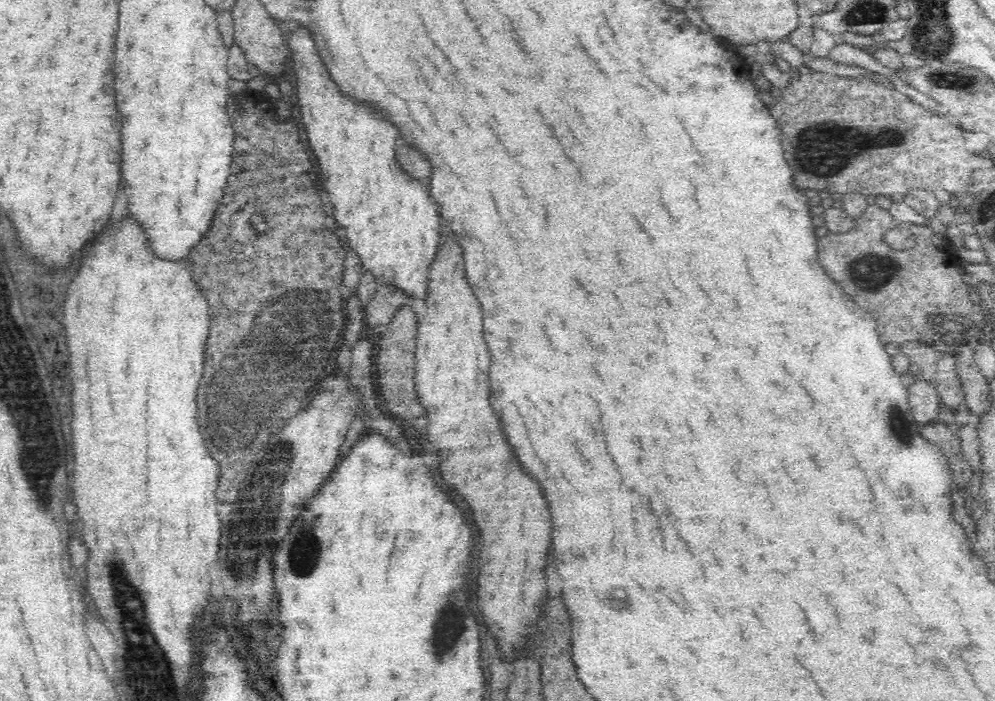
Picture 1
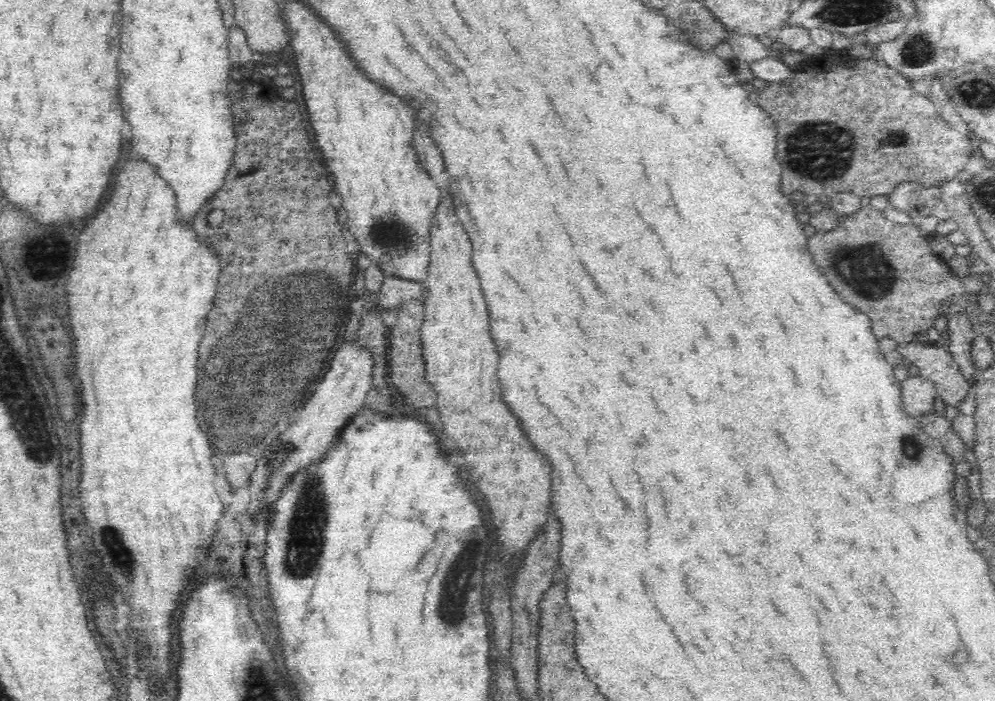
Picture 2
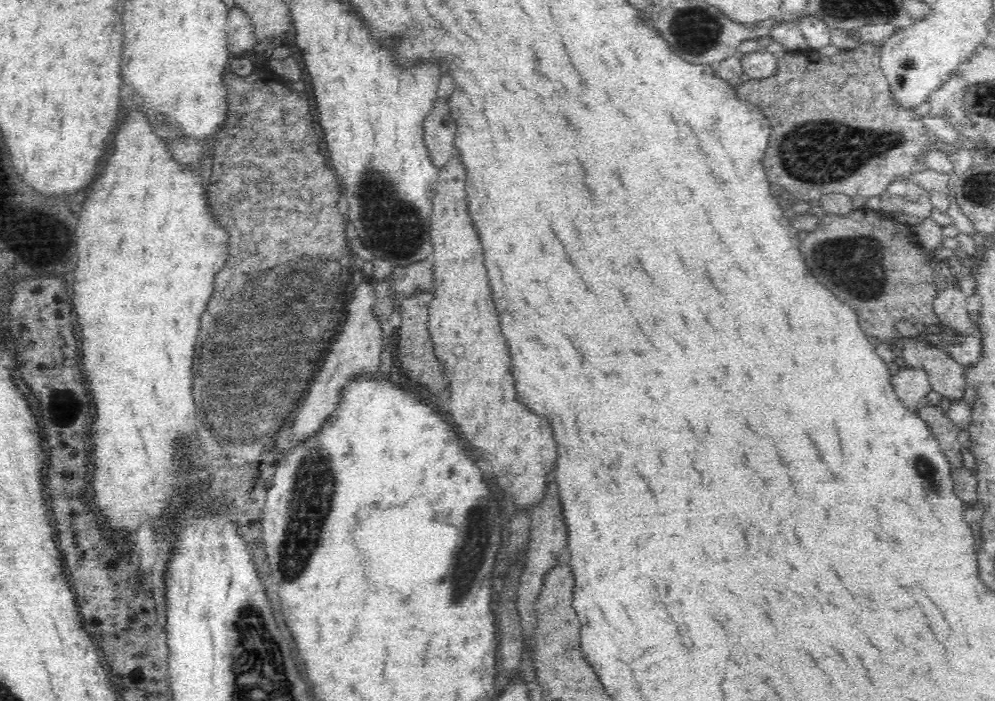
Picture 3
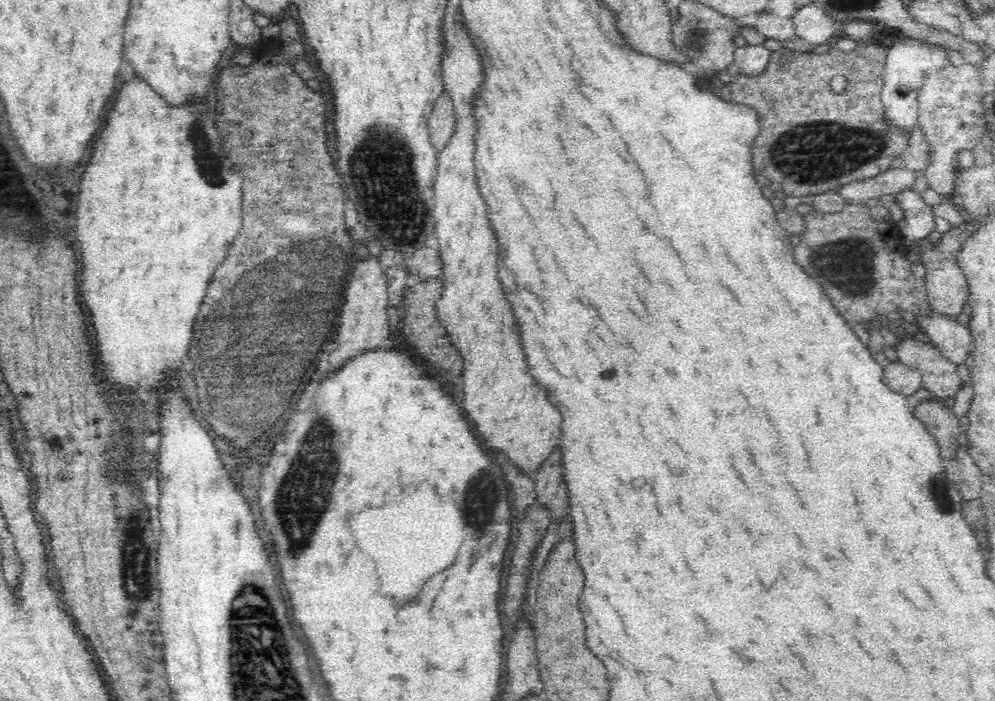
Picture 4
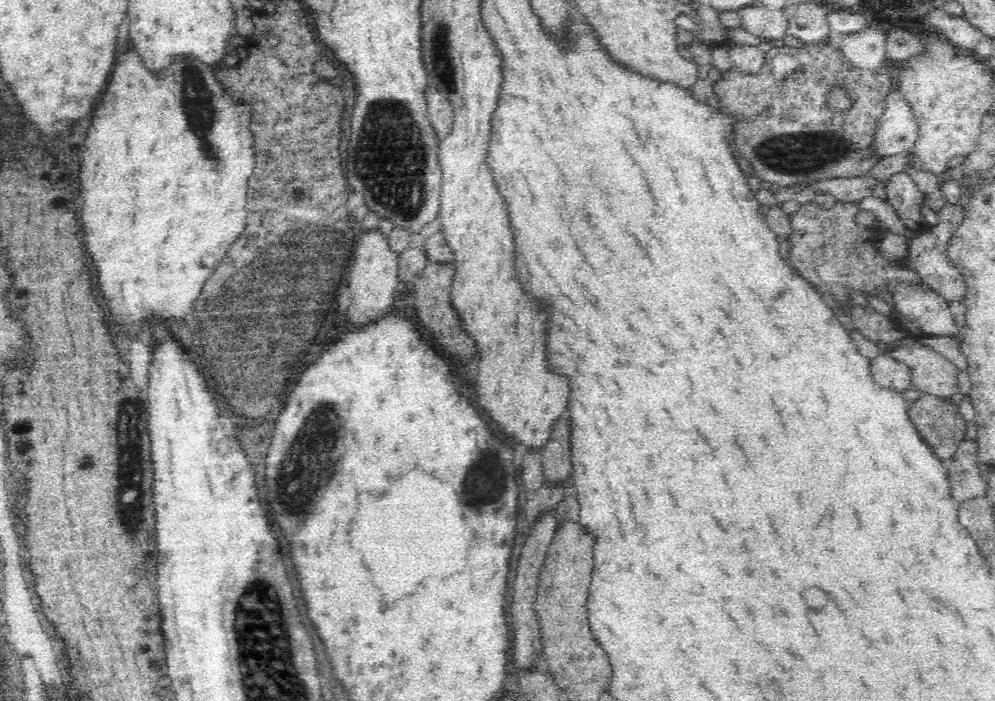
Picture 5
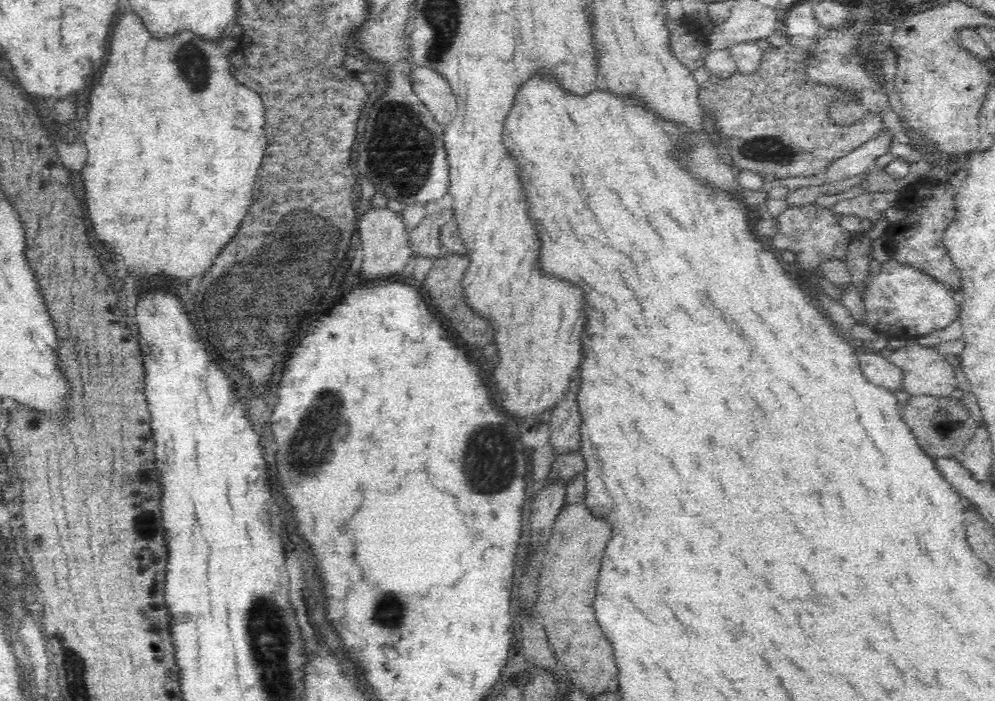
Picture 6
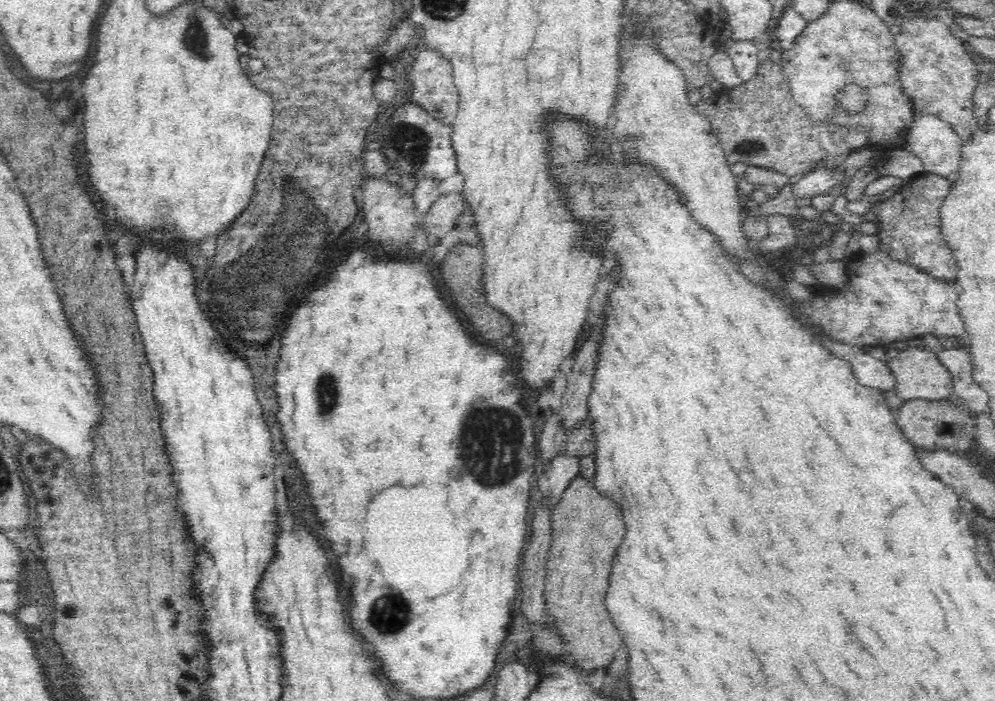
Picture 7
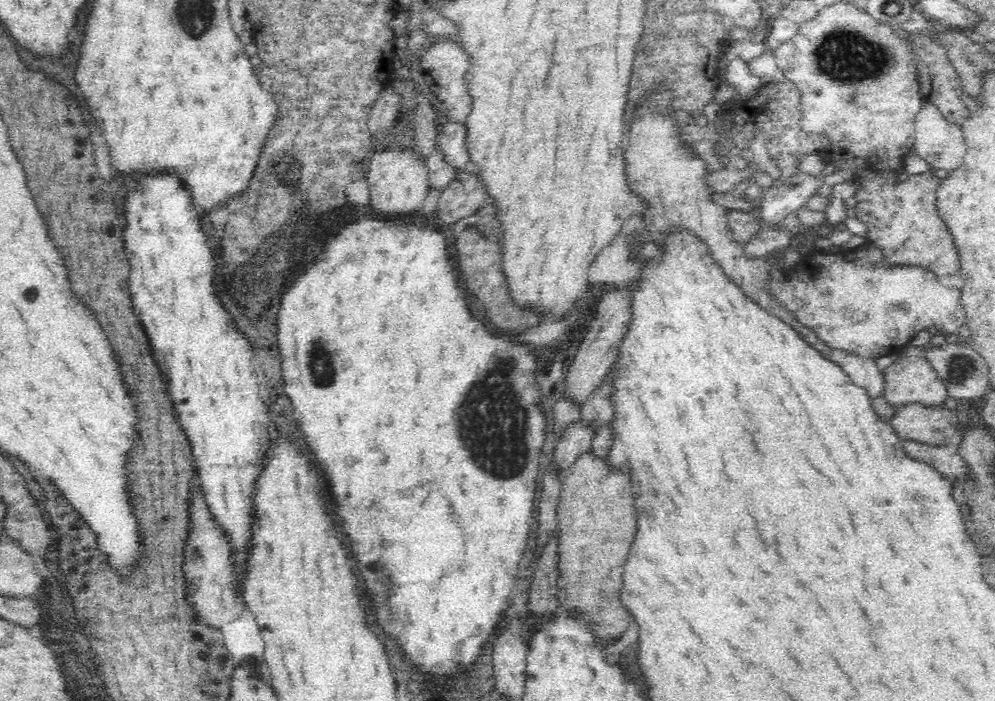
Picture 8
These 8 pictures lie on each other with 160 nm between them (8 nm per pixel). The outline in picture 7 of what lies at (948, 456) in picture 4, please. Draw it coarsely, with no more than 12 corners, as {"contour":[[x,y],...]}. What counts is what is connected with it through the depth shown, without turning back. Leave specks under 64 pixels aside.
{"contour":[[948,398],[912,399],[896,412],[925,452],[967,449],[975,416]]}

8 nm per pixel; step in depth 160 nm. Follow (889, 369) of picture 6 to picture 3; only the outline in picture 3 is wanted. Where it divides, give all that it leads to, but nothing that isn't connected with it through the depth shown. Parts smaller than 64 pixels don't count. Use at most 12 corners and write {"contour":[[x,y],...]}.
{"contour":[[900,369],[892,380],[915,413],[933,391],[924,369]]}

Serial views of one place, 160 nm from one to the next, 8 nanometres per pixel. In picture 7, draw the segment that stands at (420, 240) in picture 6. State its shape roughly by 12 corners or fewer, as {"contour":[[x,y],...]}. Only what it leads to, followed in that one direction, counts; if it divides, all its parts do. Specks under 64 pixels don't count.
{"contour":[[461,191],[441,195],[422,217],[430,240],[440,240],[467,209]]}

